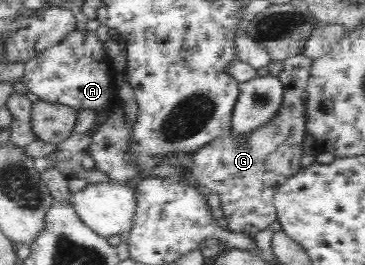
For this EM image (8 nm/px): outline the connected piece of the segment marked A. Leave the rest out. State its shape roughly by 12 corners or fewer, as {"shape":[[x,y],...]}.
{"shape":[[81,26],[25,63],[29,91],[93,112],[118,103],[111,54]]}

